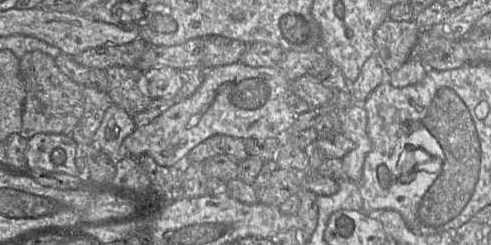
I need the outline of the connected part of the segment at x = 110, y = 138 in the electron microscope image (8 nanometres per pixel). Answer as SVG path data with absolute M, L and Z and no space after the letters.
M113 104L106 110L95 133L95 144L115 163L122 155L126 155L123 150L123 140L135 128L133 117L123 108Z

